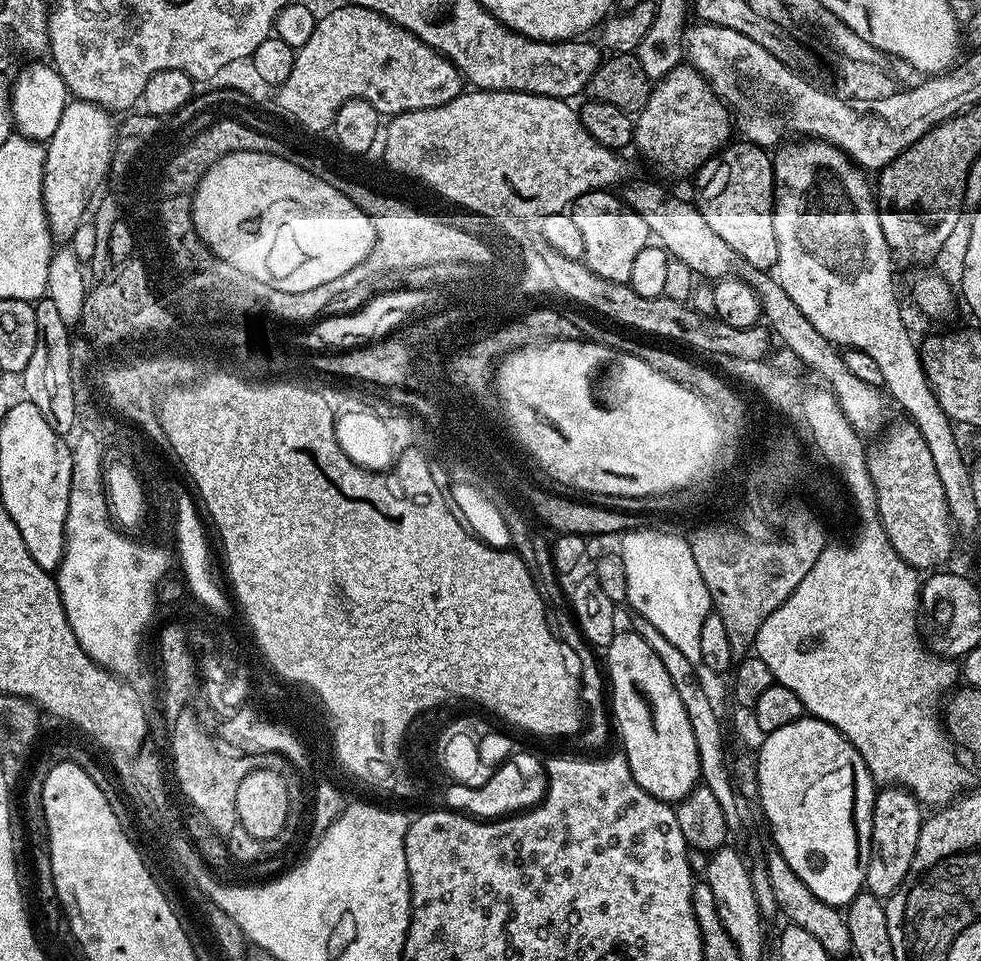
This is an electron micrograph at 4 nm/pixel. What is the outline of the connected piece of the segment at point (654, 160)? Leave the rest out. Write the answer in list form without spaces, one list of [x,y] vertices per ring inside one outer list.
[[[687,62],[679,63],[655,81],[646,106],[635,117],[635,121],[634,148],[658,171],[668,176],[699,173],[704,163],[711,160],[734,136],[732,113],[716,97],[707,78]]]

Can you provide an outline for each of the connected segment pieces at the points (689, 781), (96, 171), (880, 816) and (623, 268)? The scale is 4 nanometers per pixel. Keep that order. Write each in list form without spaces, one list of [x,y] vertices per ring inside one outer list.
[[[631,630],[617,631],[616,637],[608,643],[606,655],[606,676],[610,681],[610,712],[614,717],[615,731],[618,736],[620,732],[620,740],[624,743],[622,754],[628,760],[630,770],[634,774],[634,782],[638,782],[642,790],[646,790],[659,800],[685,800],[701,783],[698,742],[694,742],[694,730],[690,730],[686,706],[682,706],[682,698],[678,698],[678,690],[674,690],[674,682],[670,682],[670,674],[666,674],[662,658],[658,658],[658,654],[650,650],[647,642]]]
[[[75,98],[69,99],[62,118],[58,118],[58,130],[54,130],[44,150],[42,178],[42,198],[48,229],[57,241],[67,241],[80,224],[85,223],[84,211],[88,212],[90,208],[88,199],[97,195],[96,187],[103,182],[104,175],[109,175],[112,166],[117,125],[113,113],[97,104]]]
[[[884,786],[876,793],[876,800],[872,804],[872,841],[870,842],[870,862],[866,866],[864,879],[867,891],[875,896],[887,898],[902,886],[906,874],[910,870],[910,862],[914,862],[914,850],[918,846],[918,834],[922,823],[922,805],[911,792],[895,786]]]
[[[608,190],[583,192],[570,205],[570,211],[582,234],[584,263],[594,274],[610,282],[627,284],[630,270],[634,267],[634,258],[638,258],[643,248],[649,247],[650,233],[642,214],[629,208],[619,195],[612,194]]]

